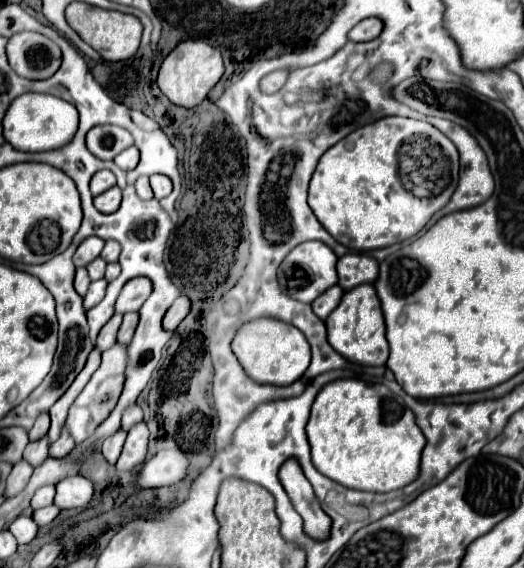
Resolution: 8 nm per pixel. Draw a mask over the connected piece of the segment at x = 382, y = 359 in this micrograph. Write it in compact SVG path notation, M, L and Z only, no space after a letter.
M359 285L357 289L347 291L339 307L327 317L325 325L327 325L329 345L347 361L367 365L367 367L381 367L387 363L389 345L385 339L385 321L373 285Z

